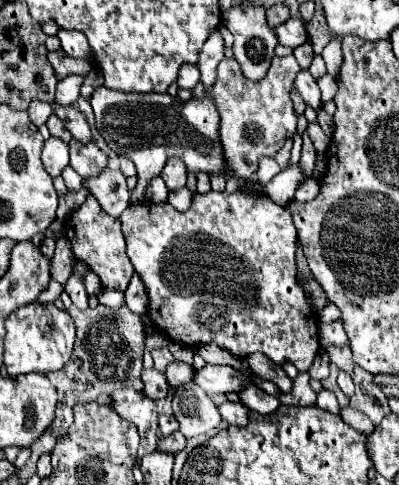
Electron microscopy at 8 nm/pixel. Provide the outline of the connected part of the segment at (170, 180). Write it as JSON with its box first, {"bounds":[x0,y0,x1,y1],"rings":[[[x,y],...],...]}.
{"bounds":[160,158,186,190],"rings":[[[170,158],[160,174],[168,186],[168,190],[180,190],[186,186],[186,166],[180,158]]]}

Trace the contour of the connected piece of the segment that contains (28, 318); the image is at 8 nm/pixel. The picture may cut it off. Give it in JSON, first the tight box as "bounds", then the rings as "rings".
{"bounds":[4,302,74,378],"rings":[[[32,302],[28,306],[22,306],[14,310],[6,318],[6,338],[4,338],[4,368],[6,374],[16,378],[18,374],[28,374],[28,372],[38,372],[38,374],[48,374],[54,370],[60,370],[72,356],[72,346],[74,346],[74,320],[66,310],[58,310],[54,304],[38,304]]]}

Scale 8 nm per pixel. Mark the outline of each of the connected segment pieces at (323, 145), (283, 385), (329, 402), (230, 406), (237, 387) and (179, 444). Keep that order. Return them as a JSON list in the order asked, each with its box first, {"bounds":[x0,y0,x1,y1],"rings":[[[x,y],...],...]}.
[{"bounds":[308,124,330,152],"rings":[[[308,124],[308,136],[310,136],[310,140],[312,140],[312,144],[314,144],[314,148],[316,148],[316,152],[324,152],[326,148],[328,148],[328,144],[330,144],[330,138],[322,132],[322,128],[320,128],[320,124]]]},{"bounds":[246,352,292,394],"rings":[[[258,352],[258,354],[252,354],[250,358],[246,358],[246,362],[250,364],[250,368],[256,376],[276,384],[276,388],[282,394],[288,394],[292,390],[292,380],[286,376],[286,372],[280,366],[276,366],[272,360],[268,360],[268,356]]]},{"bounds":[316,389,340,415],"rings":[[[322,389],[322,391],[317,394],[316,405],[333,414],[339,415],[340,413],[340,406],[337,398],[331,391]]]},{"bounds":[218,402,248,426],"rings":[[[222,402],[218,406],[218,410],[220,410],[222,420],[228,424],[246,426],[246,422],[248,422],[248,408],[242,406],[240,402]]]},{"bounds":[194,364,250,394],"rings":[[[206,364],[200,370],[194,370],[194,382],[208,394],[228,394],[228,392],[240,392],[244,386],[250,384],[250,380],[242,374],[238,374],[230,366],[212,366]]]},{"bounds":[158,432,186,454],"rings":[[[174,432],[172,436],[162,436],[158,438],[158,450],[166,452],[166,454],[176,454],[186,446],[186,438],[180,432]]]}]

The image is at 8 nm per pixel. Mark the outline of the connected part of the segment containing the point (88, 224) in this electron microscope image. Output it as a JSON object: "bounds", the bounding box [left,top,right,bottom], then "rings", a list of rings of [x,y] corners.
{"bounds":[64,196,134,292],"rings":[[[88,196],[86,202],[76,212],[70,214],[70,218],[64,222],[64,234],[70,240],[74,258],[84,262],[92,272],[98,274],[102,288],[122,290],[122,292],[128,288],[134,268],[132,268],[132,262],[128,262],[126,242],[120,230],[120,220],[104,214],[96,198]]]}

